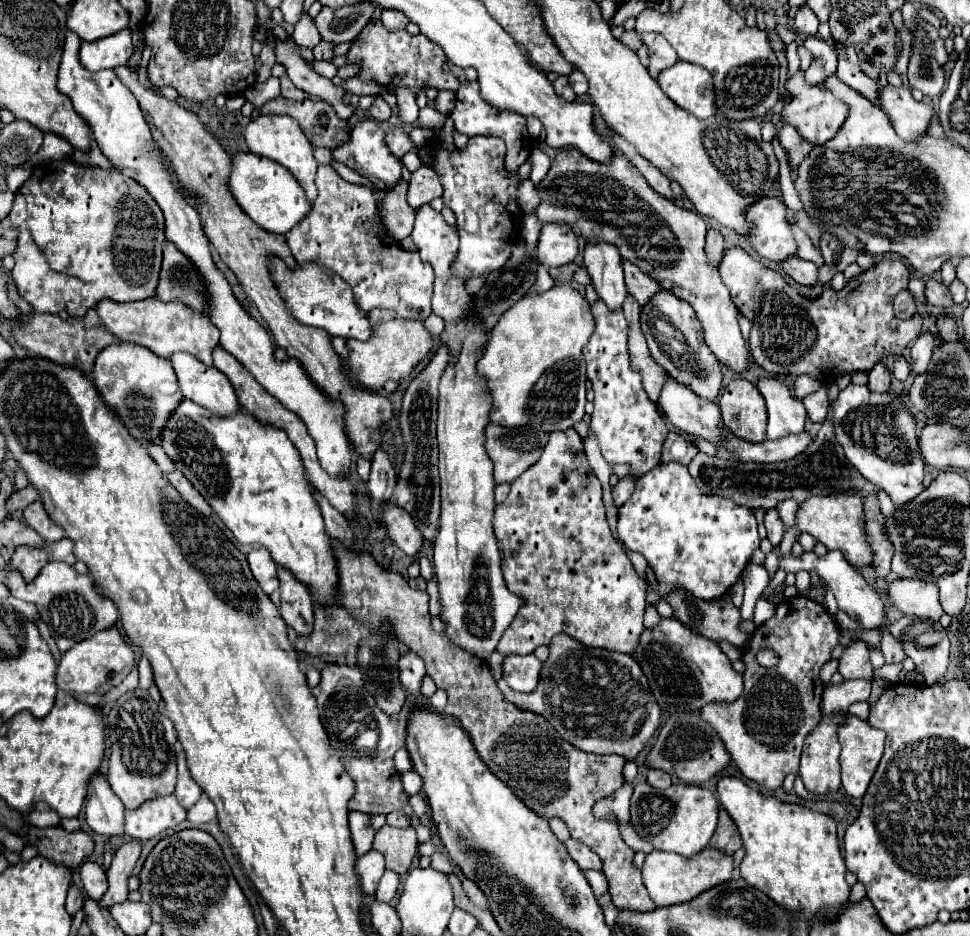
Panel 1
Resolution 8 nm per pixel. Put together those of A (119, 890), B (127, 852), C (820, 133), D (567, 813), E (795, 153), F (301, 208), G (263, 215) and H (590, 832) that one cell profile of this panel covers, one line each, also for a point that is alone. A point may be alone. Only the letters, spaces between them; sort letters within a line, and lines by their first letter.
A B
C
D H
E
F G

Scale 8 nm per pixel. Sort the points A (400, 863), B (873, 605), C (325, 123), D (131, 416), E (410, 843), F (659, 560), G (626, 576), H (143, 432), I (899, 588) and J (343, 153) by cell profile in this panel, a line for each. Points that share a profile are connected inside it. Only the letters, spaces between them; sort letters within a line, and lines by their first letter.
A E
B
C
D H
F
G
I
J

